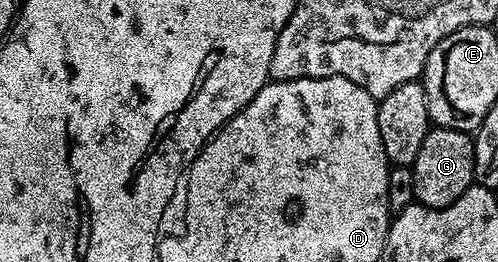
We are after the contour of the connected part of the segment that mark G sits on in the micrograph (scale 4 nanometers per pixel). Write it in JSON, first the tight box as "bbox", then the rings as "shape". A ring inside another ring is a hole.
{"bbox":[411,128,475,209],"shape":[[[428,128],[411,174],[418,204],[428,205],[431,209],[452,205],[475,180],[475,142],[472,134],[456,129]]]}

